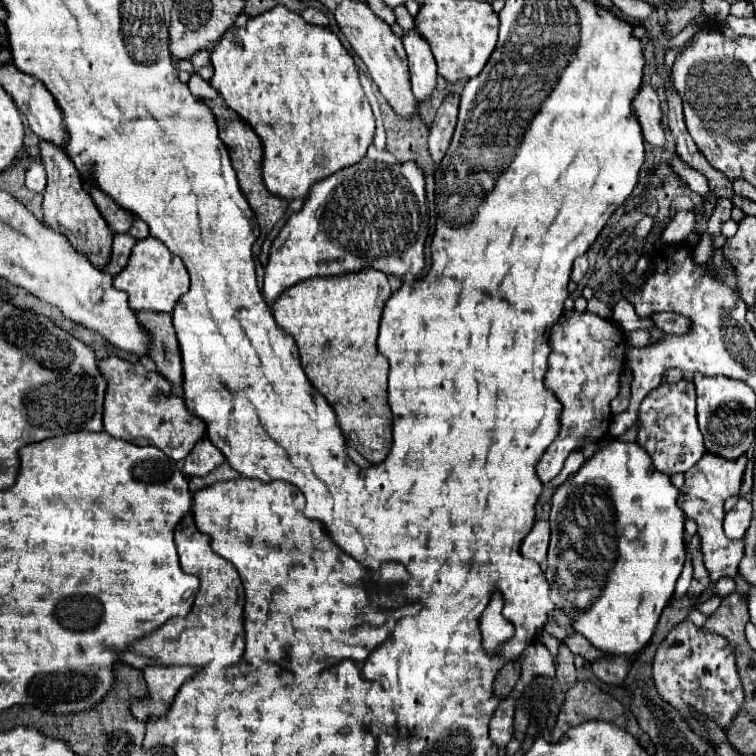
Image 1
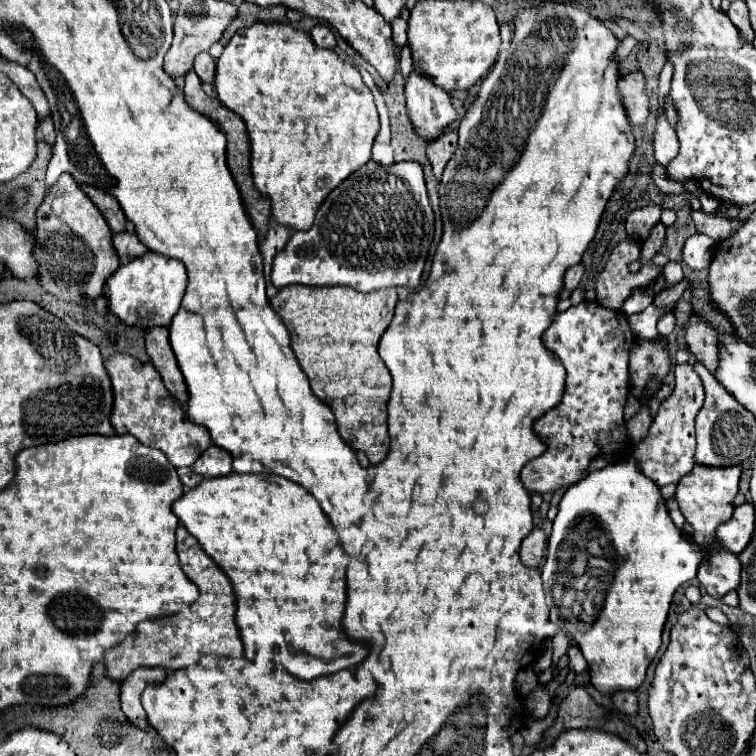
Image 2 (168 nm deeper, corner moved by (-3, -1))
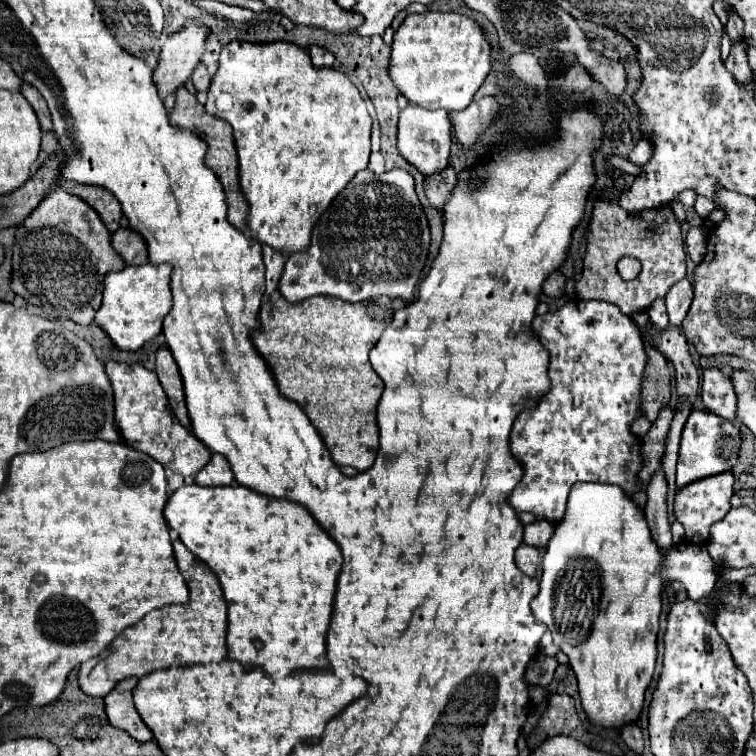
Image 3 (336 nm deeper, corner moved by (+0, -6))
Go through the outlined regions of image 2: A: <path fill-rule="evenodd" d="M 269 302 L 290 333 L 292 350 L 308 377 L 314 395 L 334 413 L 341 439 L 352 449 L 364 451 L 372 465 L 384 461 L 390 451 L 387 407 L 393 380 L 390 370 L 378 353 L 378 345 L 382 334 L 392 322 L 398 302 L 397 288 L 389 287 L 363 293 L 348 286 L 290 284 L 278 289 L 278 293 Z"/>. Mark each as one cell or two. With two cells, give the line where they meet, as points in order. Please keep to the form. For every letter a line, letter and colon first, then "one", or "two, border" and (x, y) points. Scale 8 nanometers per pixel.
A: one

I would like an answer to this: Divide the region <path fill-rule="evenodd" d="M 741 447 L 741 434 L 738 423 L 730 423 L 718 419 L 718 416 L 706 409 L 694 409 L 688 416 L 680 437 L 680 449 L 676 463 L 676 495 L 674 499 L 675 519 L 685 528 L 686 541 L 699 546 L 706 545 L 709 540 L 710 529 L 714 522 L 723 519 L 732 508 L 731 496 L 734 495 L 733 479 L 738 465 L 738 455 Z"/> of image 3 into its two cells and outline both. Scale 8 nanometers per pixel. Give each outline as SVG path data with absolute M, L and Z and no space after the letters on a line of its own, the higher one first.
M694 409L688 416L680 437L680 449L676 463L674 483L676 491L708 476L721 475L722 472L737 470L741 447L741 434L738 423L718 419L706 409Z
M722 472L721 475L701 478L701 480L696 481L696 483L692 483L688 485L688 487L683 487L680 491L676 491L674 517L682 524L683 528L685 528L687 542L699 546L706 545L713 523L723 519L732 508L729 501L731 500L731 496L734 495L734 483L736 478L733 479L733 475L736 475L735 472Z

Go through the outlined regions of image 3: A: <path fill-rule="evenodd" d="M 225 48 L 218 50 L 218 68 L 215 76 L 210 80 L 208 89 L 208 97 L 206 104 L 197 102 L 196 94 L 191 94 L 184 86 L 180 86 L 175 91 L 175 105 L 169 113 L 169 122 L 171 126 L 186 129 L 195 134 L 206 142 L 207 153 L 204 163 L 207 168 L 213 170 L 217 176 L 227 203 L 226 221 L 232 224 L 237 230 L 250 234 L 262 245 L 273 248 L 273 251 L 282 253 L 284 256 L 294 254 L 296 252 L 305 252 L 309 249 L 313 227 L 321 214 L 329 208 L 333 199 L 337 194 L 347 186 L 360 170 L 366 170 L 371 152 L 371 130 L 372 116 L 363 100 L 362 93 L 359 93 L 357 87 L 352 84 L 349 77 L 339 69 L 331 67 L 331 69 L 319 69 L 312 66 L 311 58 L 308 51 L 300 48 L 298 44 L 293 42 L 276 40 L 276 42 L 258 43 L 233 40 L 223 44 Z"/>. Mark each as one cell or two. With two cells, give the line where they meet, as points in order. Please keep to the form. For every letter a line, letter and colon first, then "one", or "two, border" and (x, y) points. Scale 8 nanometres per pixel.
A: two, border (204, 105), (209, 113), (224, 119), (232, 129), (238, 184), (248, 205), (247, 232)

